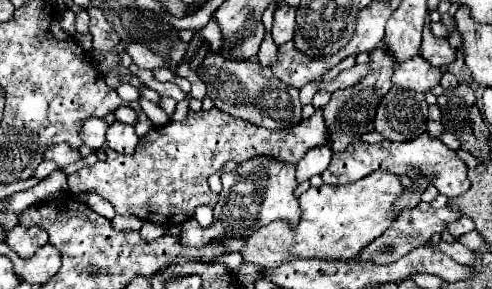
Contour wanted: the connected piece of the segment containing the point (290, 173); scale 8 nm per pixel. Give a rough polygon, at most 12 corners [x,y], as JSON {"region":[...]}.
{"region":[[253,158],[221,174],[213,224],[183,244],[297,226],[295,166]]}

